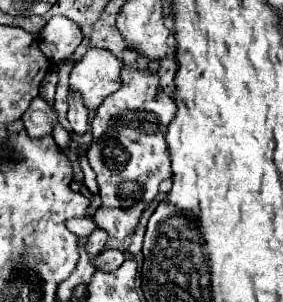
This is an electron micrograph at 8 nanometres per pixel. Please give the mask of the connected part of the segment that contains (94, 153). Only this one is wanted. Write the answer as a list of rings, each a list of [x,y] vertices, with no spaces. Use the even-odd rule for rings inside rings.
[[[136,64],[122,66],[120,88],[96,110],[88,162],[96,172],[102,206],[94,222],[116,240],[126,240],[134,232],[140,214],[156,198],[158,184],[172,178],[164,134],[174,114],[174,98],[162,90],[158,74],[148,68],[140,70]]]

